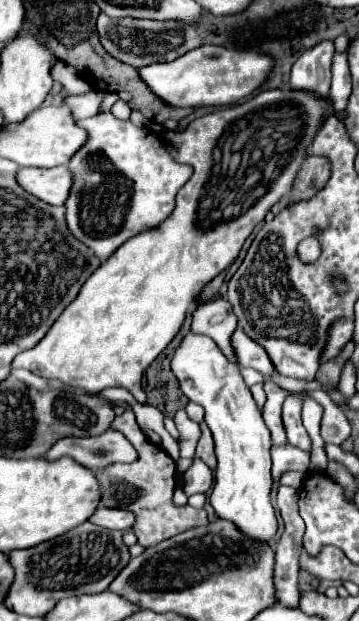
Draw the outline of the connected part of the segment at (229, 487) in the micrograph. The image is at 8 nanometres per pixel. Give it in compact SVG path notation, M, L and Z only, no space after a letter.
M186 334L180 348L172 358L172 372L180 382L182 392L206 410L206 424L214 436L218 468L210 504L218 518L236 524L244 536L272 544L278 532L278 520L270 502L272 492L272 462L270 462L270 432L262 420L262 414L244 384L236 364L220 352L220 348L208 340L208 336Z

